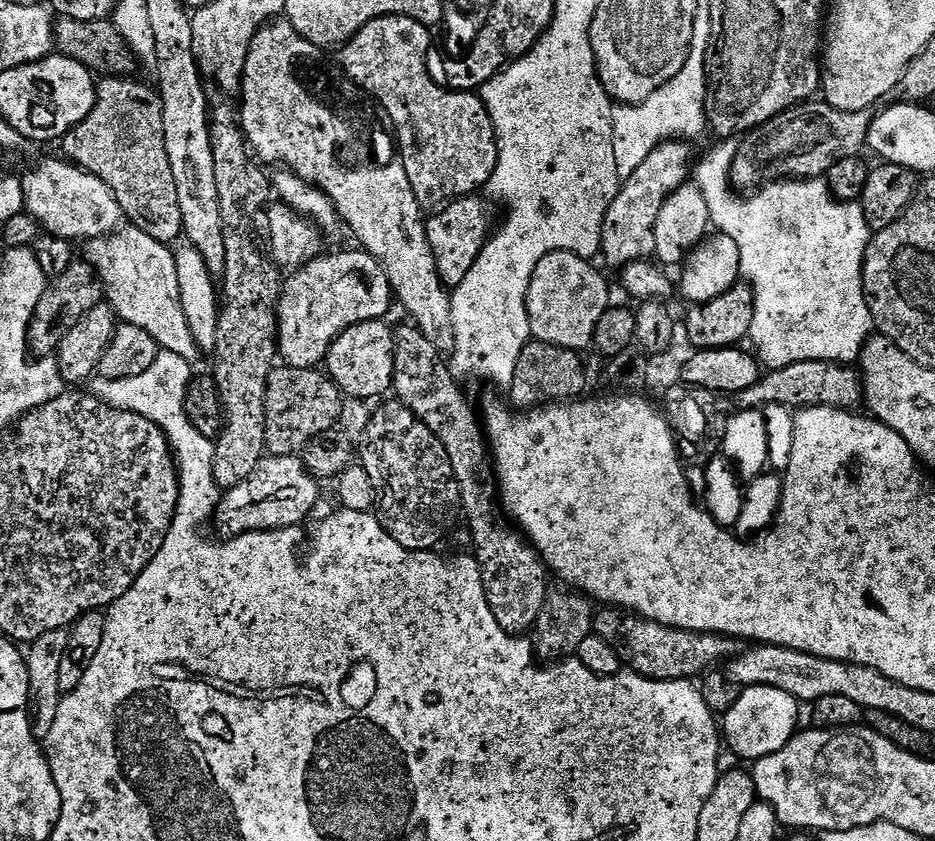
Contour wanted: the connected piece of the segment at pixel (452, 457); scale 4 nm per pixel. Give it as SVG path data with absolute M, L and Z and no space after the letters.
M412 322L405 323L401 328L397 327L394 332L396 345L392 386L395 399L408 407L441 440L449 456L449 464L460 483L462 516L464 520L468 519L468 528L472 531L472 544L476 547L474 555L479 561L480 577L486 590L486 602L490 606L490 614L494 614L494 622L498 622L498 626L502 626L502 630L506 630L511 636L524 636L531 633L536 619L542 613L542 606L546 602L550 587L549 569L541 560L539 552L505 519L498 507L498 496L490 479L490 448L486 443L486 433L477 413L476 416L472 413L472 408L468 405L463 390L460 389L461 381L454 375L453 369L446 363L442 353L435 348L434 343L422 334L422 330Z

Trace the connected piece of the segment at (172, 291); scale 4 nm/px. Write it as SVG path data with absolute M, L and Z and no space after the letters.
M124 226L109 235L87 241L83 248L83 259L103 284L107 303L112 305L123 323L146 330L146 334L150 334L163 351L178 354L178 358L186 358L190 362L201 358L202 351L195 344L182 312L176 253L169 245L150 238L150 234L138 227Z

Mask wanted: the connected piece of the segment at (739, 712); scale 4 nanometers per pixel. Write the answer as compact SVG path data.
M750 687L743 689L738 702L723 715L722 734L725 743L738 756L755 762L777 753L792 740L799 725L800 702L777 687Z

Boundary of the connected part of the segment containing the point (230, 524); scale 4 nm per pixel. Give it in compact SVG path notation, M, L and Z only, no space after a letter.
M267 455L261 459L249 478L225 491L214 513L215 523L226 524L227 535L246 532L269 532L297 527L318 502L317 479L309 475L301 457Z

